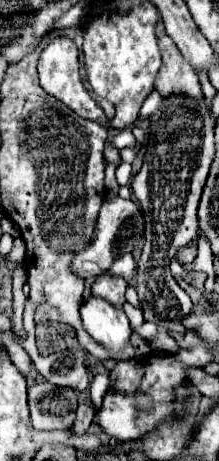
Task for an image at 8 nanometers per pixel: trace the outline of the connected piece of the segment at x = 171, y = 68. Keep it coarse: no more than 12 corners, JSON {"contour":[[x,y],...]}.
{"contour":[[156,26],[162,68],[156,90],[162,98],[184,94],[202,100],[194,68],[180,56],[164,26]]}

